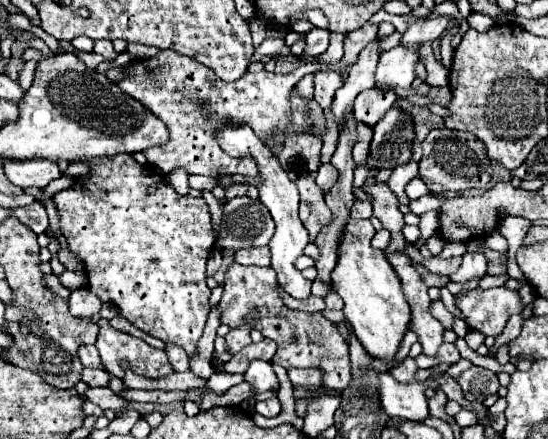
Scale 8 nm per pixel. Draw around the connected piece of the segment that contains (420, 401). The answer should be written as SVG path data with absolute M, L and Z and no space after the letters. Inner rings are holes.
M379 373L379 401L389 417L399 415L411 421L425 421L429 417L429 407L425 399L425 389L439 385L437 379L399 383L391 373Z

